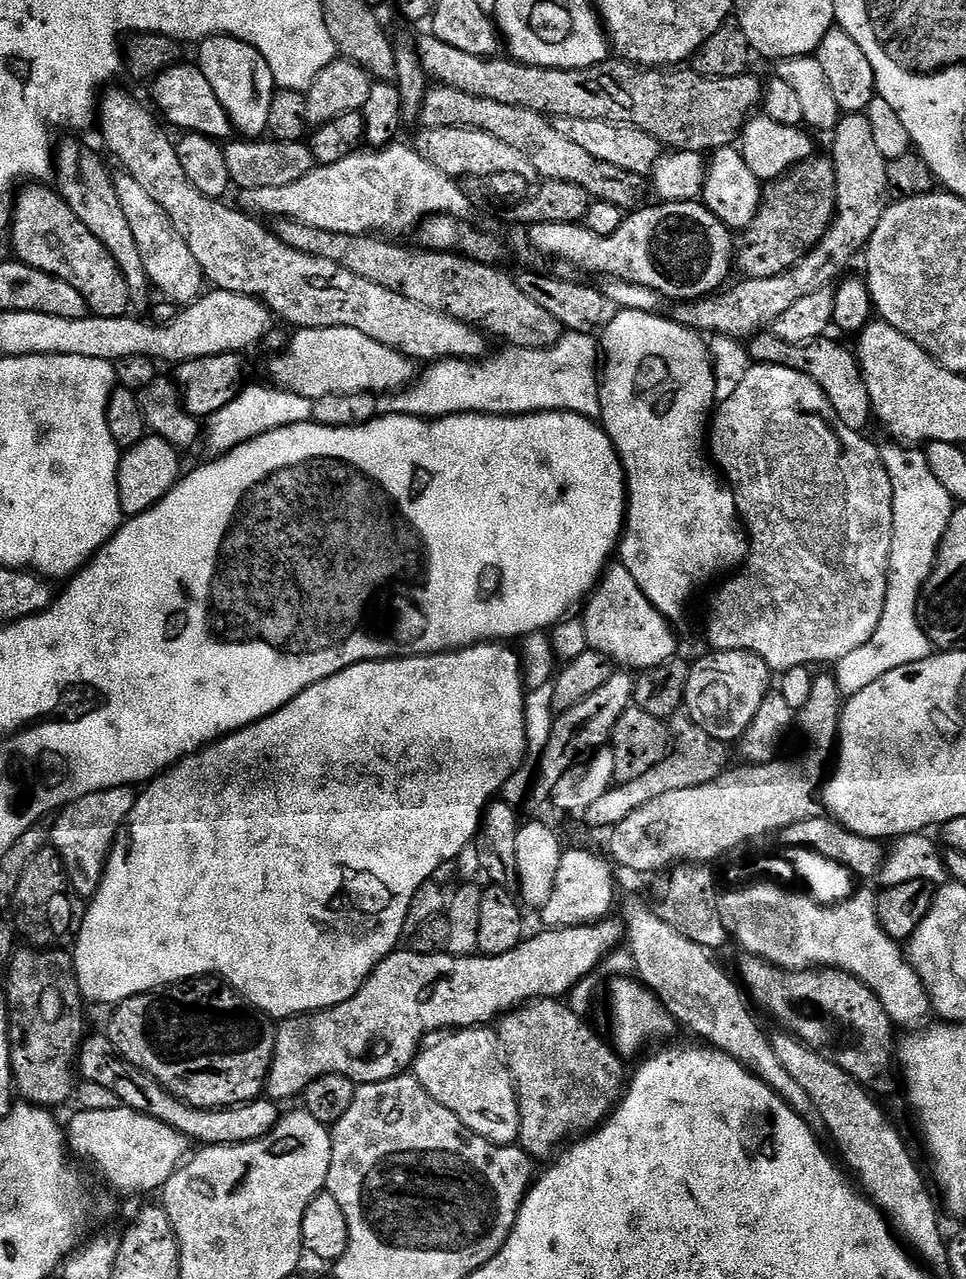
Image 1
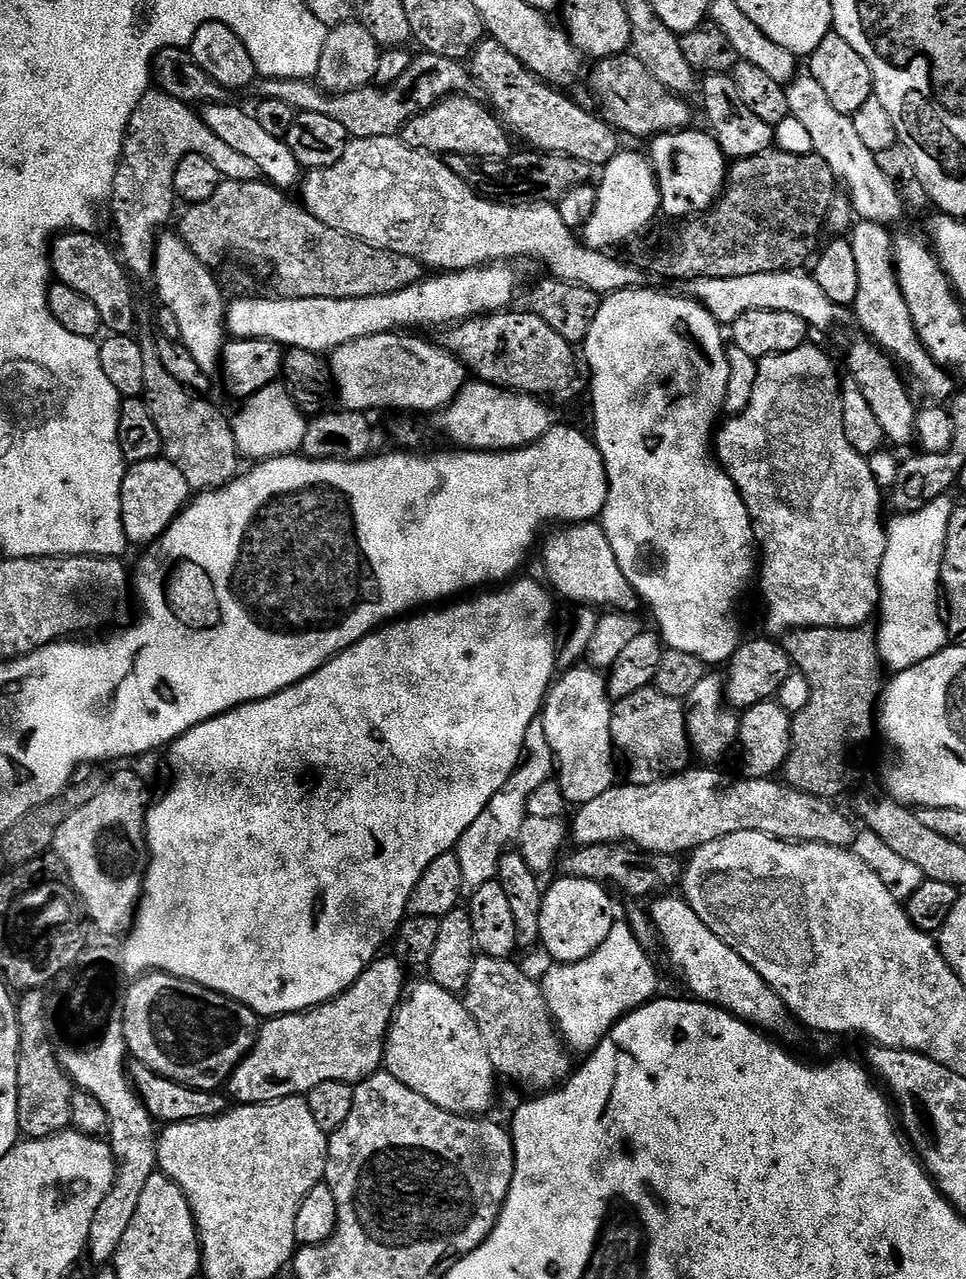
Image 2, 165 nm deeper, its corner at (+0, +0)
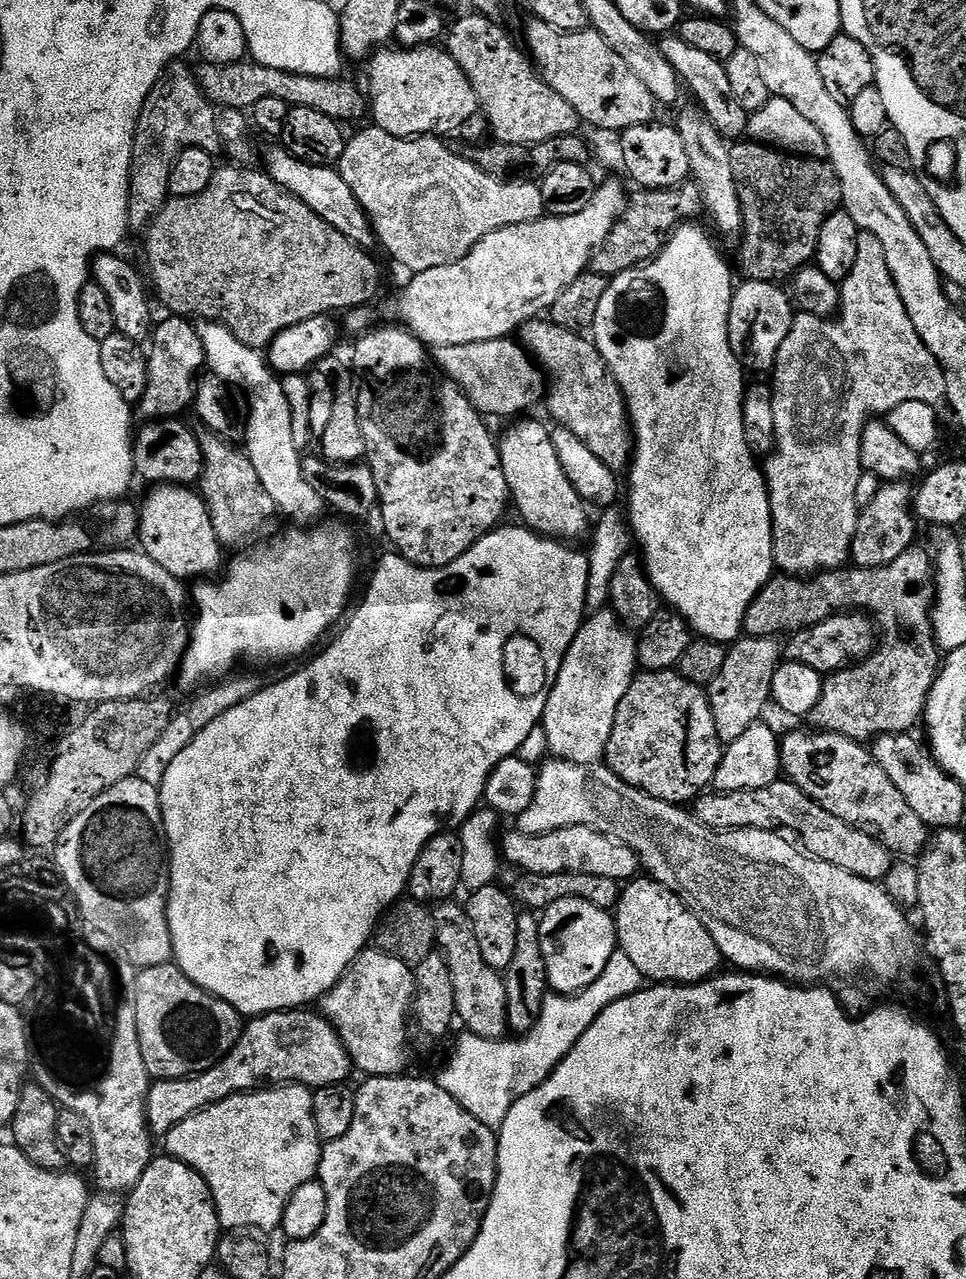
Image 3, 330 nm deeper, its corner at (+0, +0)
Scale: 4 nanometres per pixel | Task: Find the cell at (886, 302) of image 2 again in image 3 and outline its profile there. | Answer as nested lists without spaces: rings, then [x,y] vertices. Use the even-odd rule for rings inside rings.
[[[861,232],[858,242],[858,254],[854,262],[854,270],[839,285],[838,288],[838,315],[835,318],[813,316],[810,312],[800,312],[790,326],[790,334],[786,334],[786,342],[782,342],[782,350],[778,350],[776,366],[770,373],[770,387],[772,390],[772,406],[774,410],[774,451],[763,461],[762,471],[764,483],[768,486],[770,510],[772,511],[772,558],[775,567],[781,573],[791,574],[797,578],[808,578],[813,574],[831,572],[847,565],[852,550],[852,538],[856,533],[858,509],[856,507],[856,487],[862,475],[860,467],[860,436],[864,432],[864,425],[873,414],[887,414],[894,410],[894,406],[902,406],[902,402],[926,402],[936,406],[945,399],[944,371],[937,364],[930,350],[918,338],[914,330],[914,322],[906,314],[906,306],[898,294],[892,281],[890,270],[886,266],[886,258],[882,250],[882,242],[874,238],[874,234]]]

